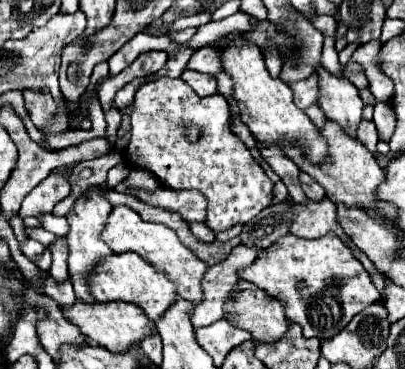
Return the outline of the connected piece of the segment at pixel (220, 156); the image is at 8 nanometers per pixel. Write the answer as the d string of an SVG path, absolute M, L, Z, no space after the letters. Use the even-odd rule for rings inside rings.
M159 78L137 90L133 106L133 136L125 150L125 162L153 172L165 188L199 190L209 202L205 224L213 232L245 224L271 204L273 182L229 130L229 106L221 94L201 98L181 78ZM193 126L201 130L197 142L189 142L183 134Z

